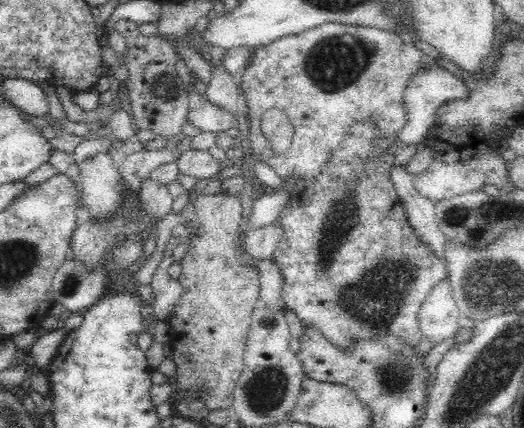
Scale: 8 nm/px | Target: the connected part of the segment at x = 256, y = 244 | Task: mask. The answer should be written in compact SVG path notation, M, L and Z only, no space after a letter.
M278 220L265 228L249 229L243 240L243 246L246 254L256 258L258 261L273 258L278 244L284 236L282 227L278 225Z

